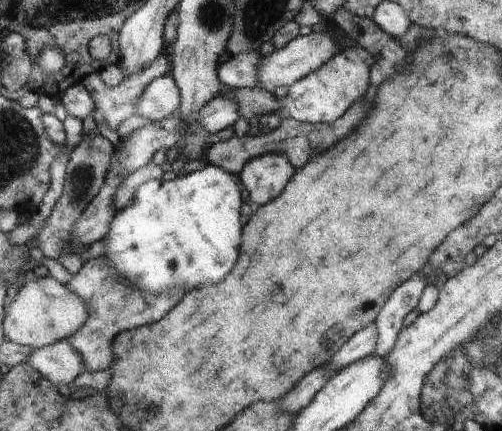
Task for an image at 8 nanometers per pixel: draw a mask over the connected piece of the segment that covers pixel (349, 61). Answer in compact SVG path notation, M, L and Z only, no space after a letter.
M357 45L345 48L317 71L287 87L287 95L281 99L286 116L311 124L333 123L339 120L367 93L375 63L376 59L365 48Z

